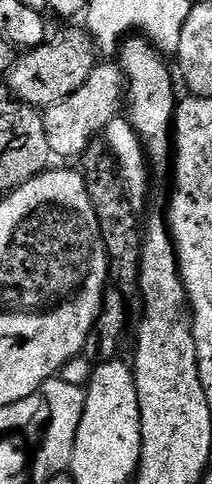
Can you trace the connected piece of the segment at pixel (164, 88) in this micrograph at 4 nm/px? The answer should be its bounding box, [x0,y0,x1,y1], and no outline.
[120,37,176,161]

